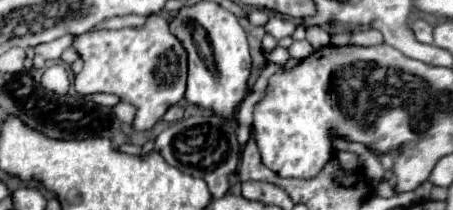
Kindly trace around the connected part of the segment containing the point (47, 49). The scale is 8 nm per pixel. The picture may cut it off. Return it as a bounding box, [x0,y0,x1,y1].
[35,34,73,60]

